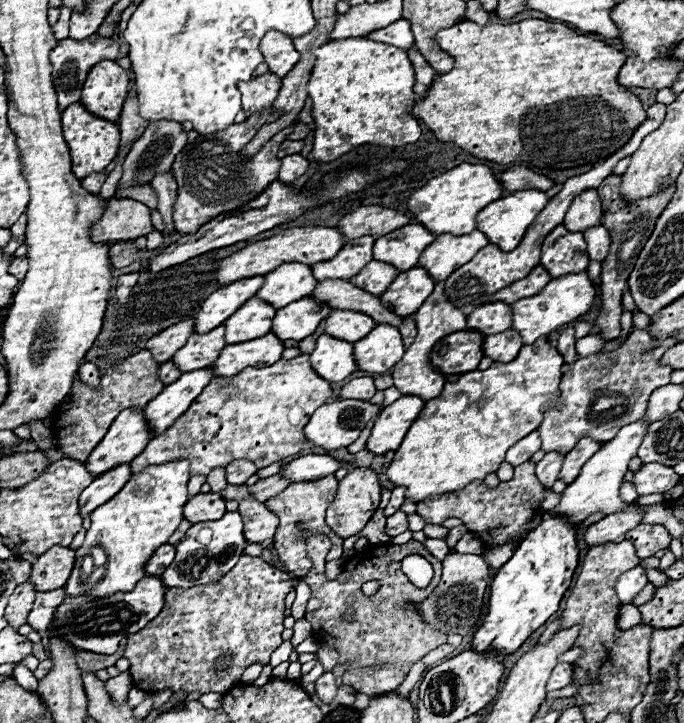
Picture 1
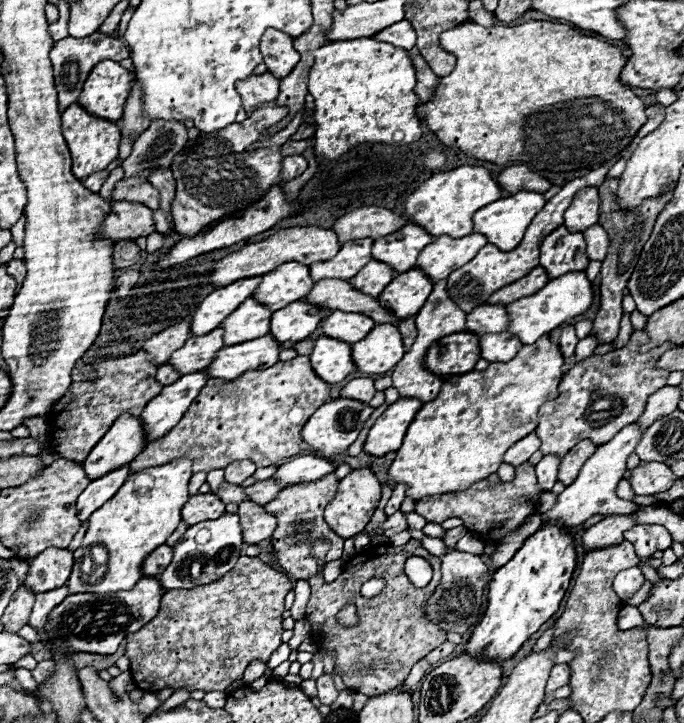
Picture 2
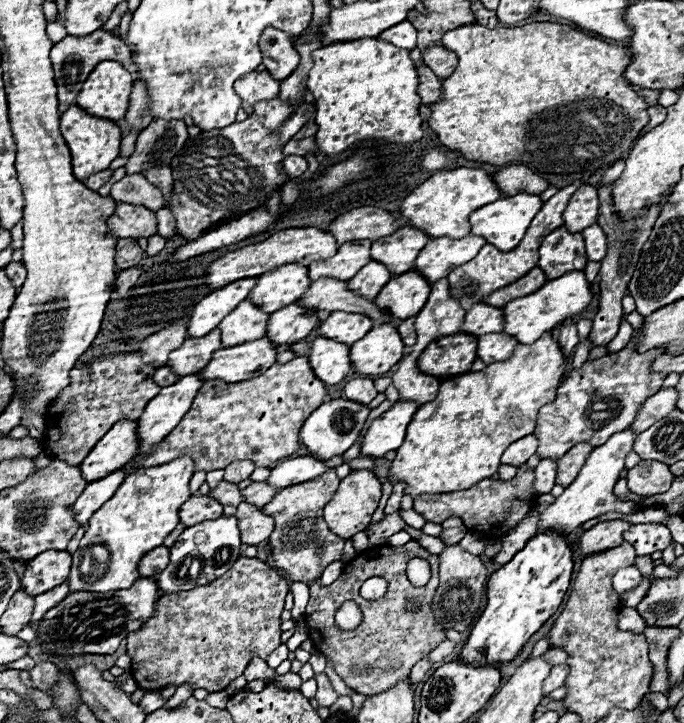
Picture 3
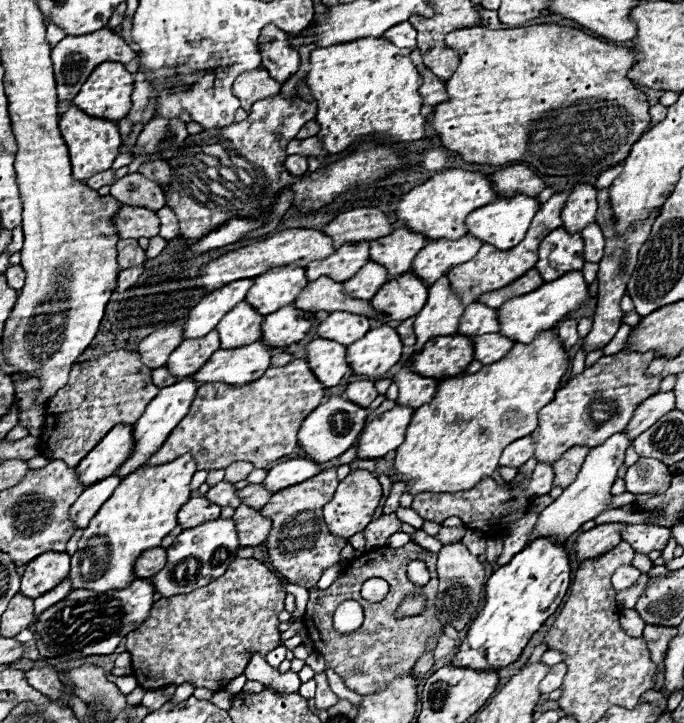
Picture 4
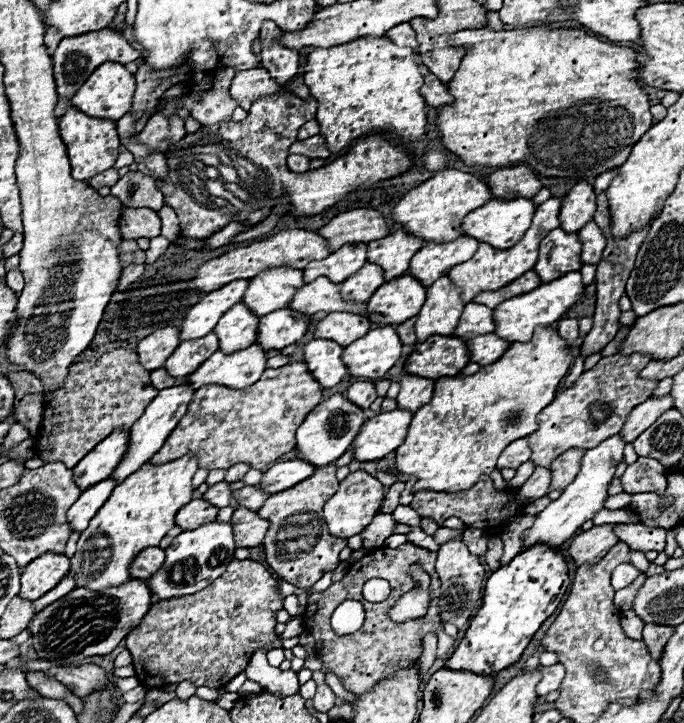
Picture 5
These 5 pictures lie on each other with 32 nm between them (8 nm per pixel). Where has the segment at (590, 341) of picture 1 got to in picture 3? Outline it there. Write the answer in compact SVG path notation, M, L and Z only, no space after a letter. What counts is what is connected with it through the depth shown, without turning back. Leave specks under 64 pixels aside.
M582 340L582 342L576 346L574 356L572 356L572 364L574 364L574 368L580 368L580 364L588 358L588 354L590 354L592 348L594 348L594 346L592 346L592 342L588 342L588 340Z

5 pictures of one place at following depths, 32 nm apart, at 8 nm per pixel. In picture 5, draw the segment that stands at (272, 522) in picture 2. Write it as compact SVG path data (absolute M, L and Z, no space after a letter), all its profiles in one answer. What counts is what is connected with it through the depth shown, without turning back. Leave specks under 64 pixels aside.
M244 506L234 510L232 522L236 522L236 546L238 548L260 546L270 528L264 518L260 518L254 510L248 510Z

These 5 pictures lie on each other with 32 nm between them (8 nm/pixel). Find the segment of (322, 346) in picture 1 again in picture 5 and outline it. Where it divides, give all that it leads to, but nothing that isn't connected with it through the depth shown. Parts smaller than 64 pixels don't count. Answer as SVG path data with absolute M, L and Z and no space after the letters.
M322 338L310 340L304 346L304 362L322 388L336 386L348 372L346 364L342 362L342 352L344 348L340 344Z

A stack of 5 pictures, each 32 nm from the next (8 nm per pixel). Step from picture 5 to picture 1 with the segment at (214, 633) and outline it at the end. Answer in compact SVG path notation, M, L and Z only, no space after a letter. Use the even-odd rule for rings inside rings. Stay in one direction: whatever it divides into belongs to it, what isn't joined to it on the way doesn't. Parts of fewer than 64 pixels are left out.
M244 554L220 582L192 588L168 588L164 610L142 630L128 636L124 658L130 660L130 676L140 690L228 692L250 664L268 664L270 654L282 644L284 598L296 580L260 556ZM232 652L236 658L226 670L216 670L216 658Z

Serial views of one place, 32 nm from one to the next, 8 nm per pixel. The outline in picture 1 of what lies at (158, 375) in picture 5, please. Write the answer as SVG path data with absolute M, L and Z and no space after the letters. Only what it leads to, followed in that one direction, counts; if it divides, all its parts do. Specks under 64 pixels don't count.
M164 362L162 366L160 366L160 380L164 382L164 384L172 384L176 378L180 378L180 368L174 364L174 362Z

